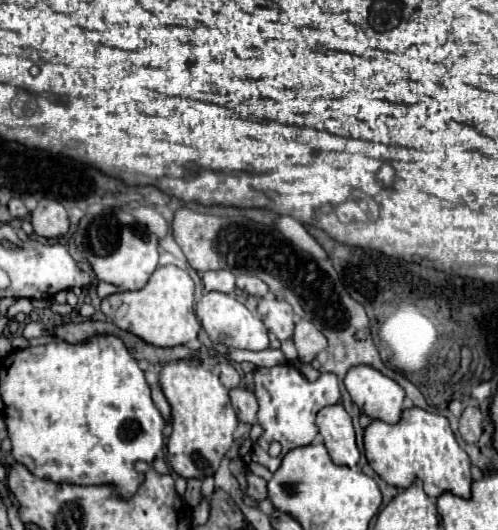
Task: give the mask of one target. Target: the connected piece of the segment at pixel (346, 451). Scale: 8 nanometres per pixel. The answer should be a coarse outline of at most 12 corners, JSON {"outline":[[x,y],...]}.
{"outline":[[325,406],[317,426],[331,460],[355,468],[359,450],[351,416]]}

